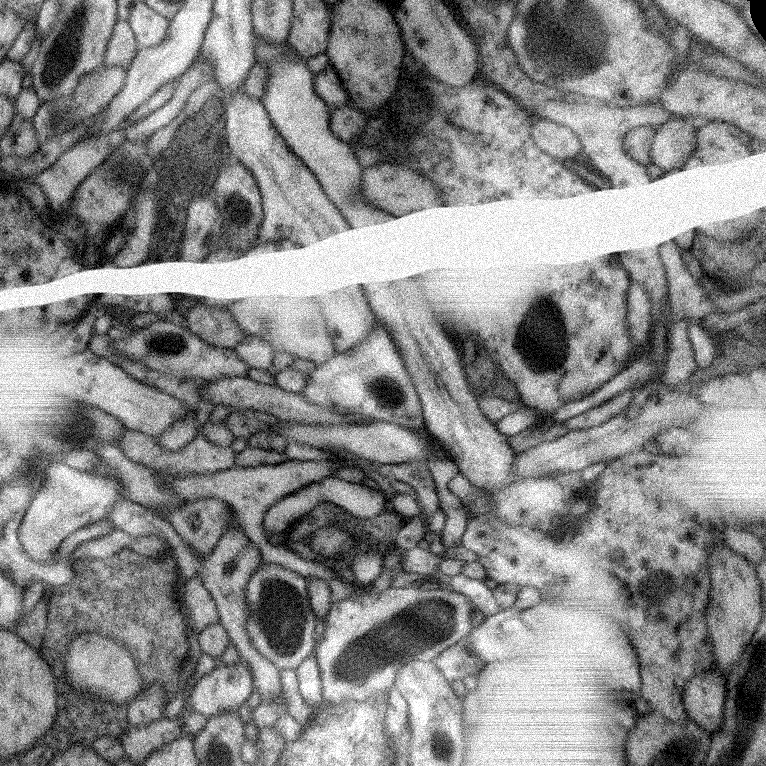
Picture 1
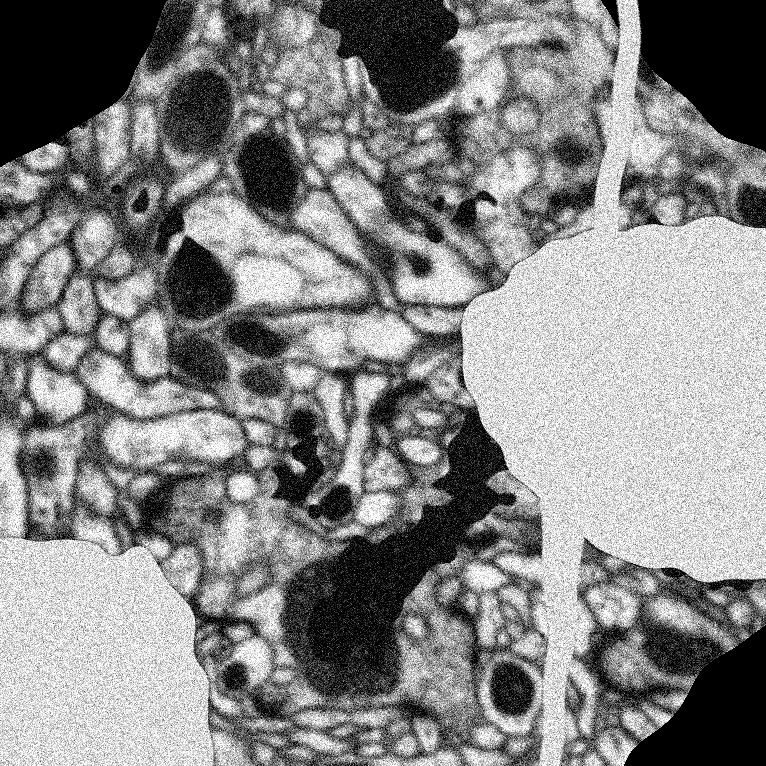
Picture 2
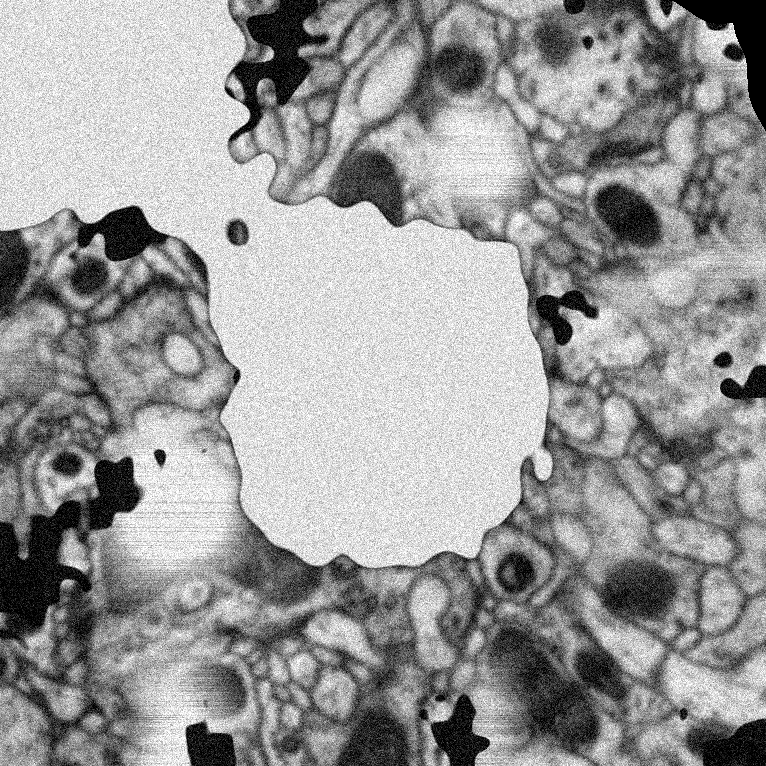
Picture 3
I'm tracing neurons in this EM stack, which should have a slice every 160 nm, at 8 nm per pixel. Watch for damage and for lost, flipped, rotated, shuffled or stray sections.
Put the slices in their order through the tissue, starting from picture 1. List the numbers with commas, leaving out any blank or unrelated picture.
1, 3, 2

